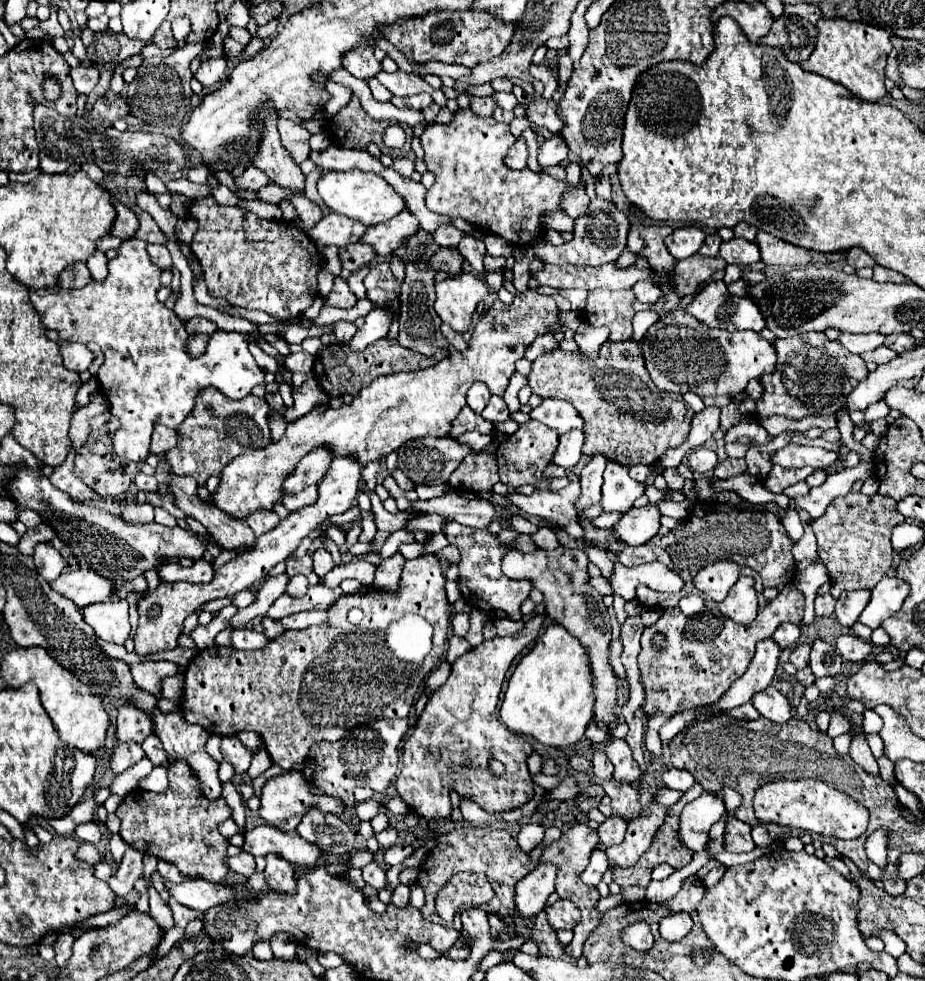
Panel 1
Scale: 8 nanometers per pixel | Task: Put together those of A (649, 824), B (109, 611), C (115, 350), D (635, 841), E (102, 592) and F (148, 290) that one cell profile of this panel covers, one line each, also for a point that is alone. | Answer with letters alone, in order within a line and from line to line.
A D
B
C F
E

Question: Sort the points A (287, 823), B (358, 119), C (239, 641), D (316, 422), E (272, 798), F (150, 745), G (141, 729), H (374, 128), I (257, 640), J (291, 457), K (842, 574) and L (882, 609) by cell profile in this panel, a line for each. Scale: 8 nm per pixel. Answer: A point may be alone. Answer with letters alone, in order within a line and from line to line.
A E
B H
C I
D J
F
G
K
L

